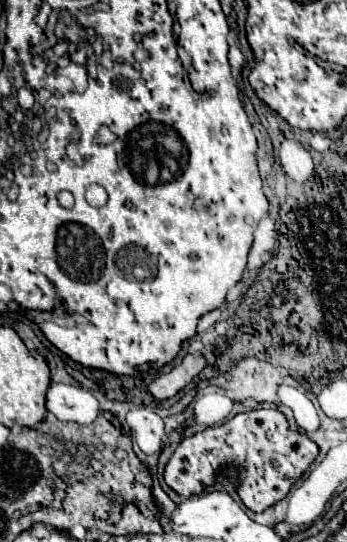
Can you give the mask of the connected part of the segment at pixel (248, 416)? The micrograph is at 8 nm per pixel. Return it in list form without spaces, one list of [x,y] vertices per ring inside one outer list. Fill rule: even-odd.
[[[260,408],[240,412],[222,426],[206,428],[184,438],[164,468],[164,482],[176,494],[188,498],[212,486],[220,468],[230,468],[242,504],[252,512],[264,512],[292,490],[316,456],[316,442],[306,434],[292,430],[280,410]]]

